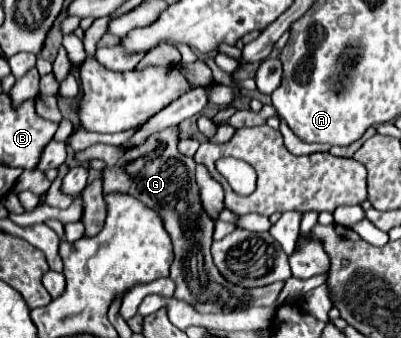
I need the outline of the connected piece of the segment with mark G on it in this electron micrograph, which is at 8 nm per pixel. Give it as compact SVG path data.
M167 128L163 132L153 134L143 146L133 150L119 150L117 146L95 144L87 150L75 154L79 164L89 164L89 160L99 158L107 164L103 170L103 194L129 194L143 202L147 208L155 210L161 220L163 228L167 230L173 242L173 264L171 264L171 278L177 282L179 300L189 302L195 306L197 312L231 312L235 308L245 306L273 306L285 282L273 282L261 288L243 288L227 282L211 258L211 244L213 244L213 220L203 210L199 198L199 186L195 182L195 162L193 158L181 158L177 150L177 128Z

